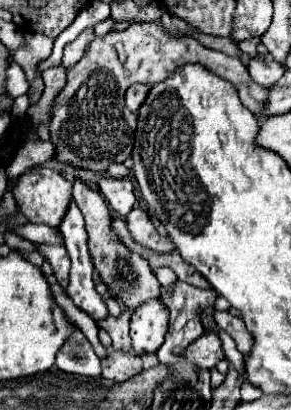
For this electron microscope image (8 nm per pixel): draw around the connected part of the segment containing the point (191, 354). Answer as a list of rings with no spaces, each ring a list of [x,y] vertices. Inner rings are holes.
[[[207,332],[205,336],[201,336],[199,340],[195,340],[187,350],[185,350],[185,360],[195,362],[201,368],[215,368],[215,364],[225,358],[223,354],[223,346],[221,340],[215,332]]]

